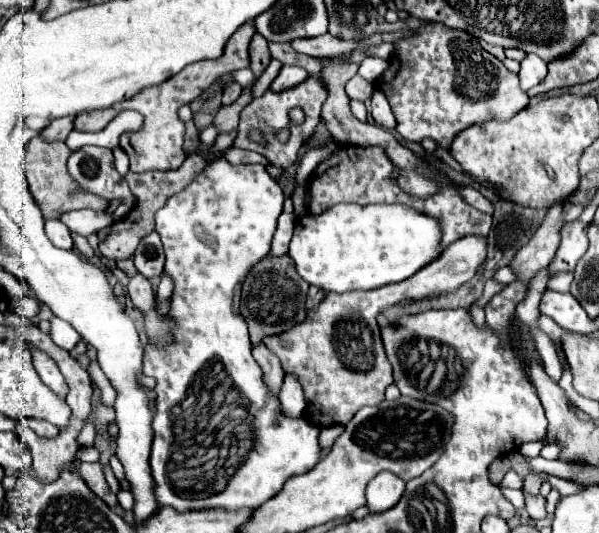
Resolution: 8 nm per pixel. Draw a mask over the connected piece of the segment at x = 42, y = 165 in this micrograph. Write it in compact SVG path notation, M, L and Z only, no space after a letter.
M35 136L27 144L27 158L25 158L25 176L29 182L29 190L43 210L45 218L59 218L63 212L79 210L79 208L91 208L91 210L107 210L111 204L109 200L97 198L89 192L85 192L67 172L67 158L71 156L71 150L65 142L47 142L41 136Z

